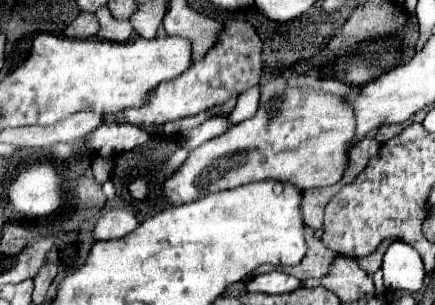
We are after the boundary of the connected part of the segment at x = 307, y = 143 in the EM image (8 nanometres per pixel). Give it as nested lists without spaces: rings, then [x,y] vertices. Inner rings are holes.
[[[285,75],[273,77],[261,85],[255,117],[233,125],[223,135],[193,149],[177,173],[165,181],[165,199],[171,205],[183,205],[205,197],[205,193],[209,195],[261,179],[289,181],[303,191],[335,185],[347,169],[353,135],[355,113],[347,99],[311,87],[293,89]]]

